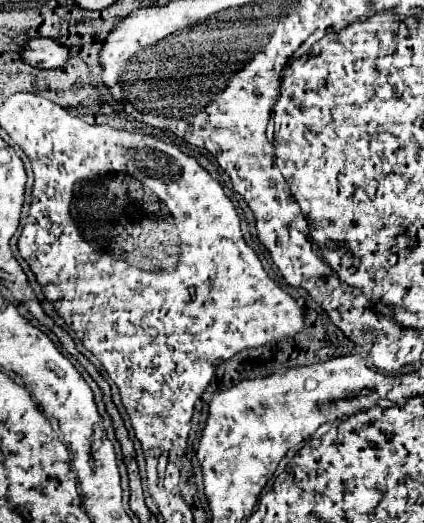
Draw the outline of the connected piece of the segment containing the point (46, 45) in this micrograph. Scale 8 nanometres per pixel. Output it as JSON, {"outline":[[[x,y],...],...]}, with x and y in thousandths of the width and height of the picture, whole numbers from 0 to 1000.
{"outline":[[[101,71],[68,75],[50,90],[45,105],[64,124],[78,124],[92,132],[134,132],[167,109],[158,90],[149,90],[144,82],[130,82],[125,75],[101,75]]]}

